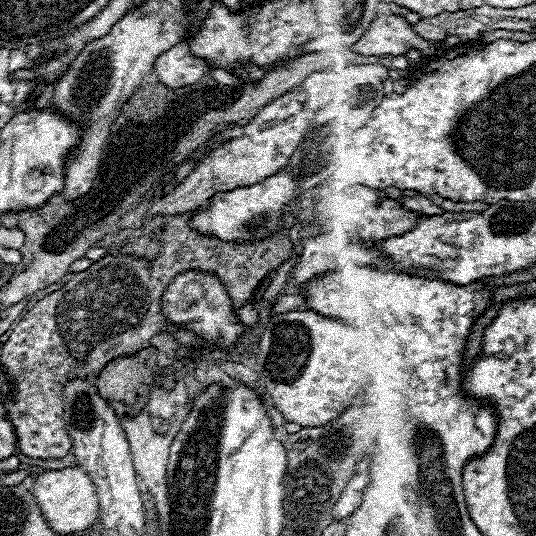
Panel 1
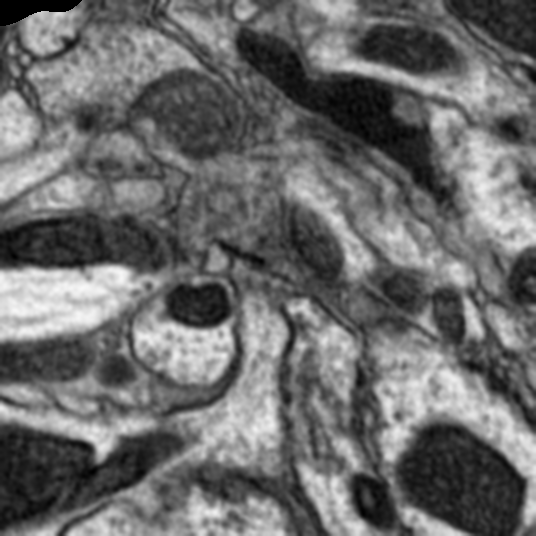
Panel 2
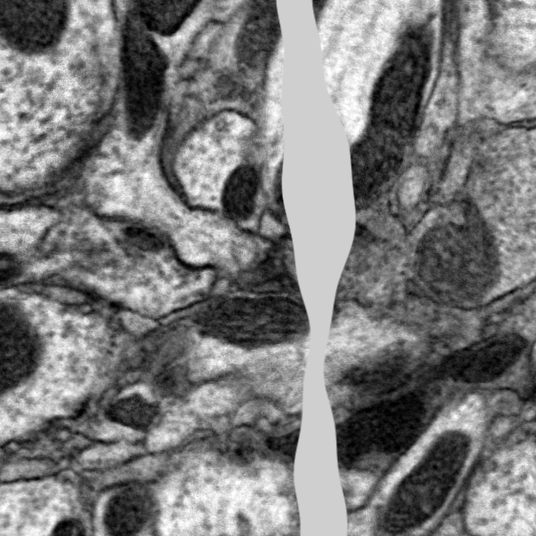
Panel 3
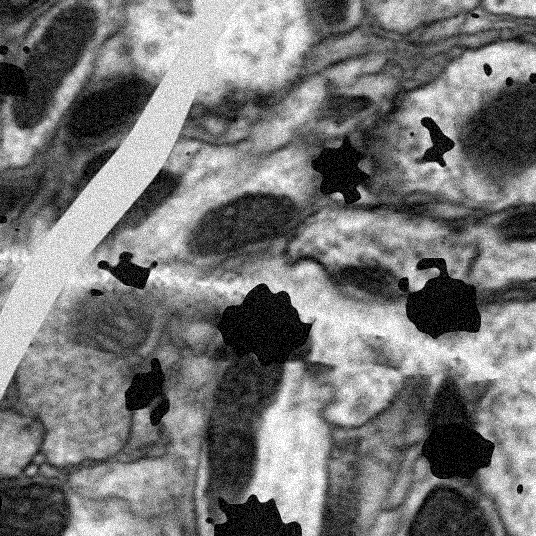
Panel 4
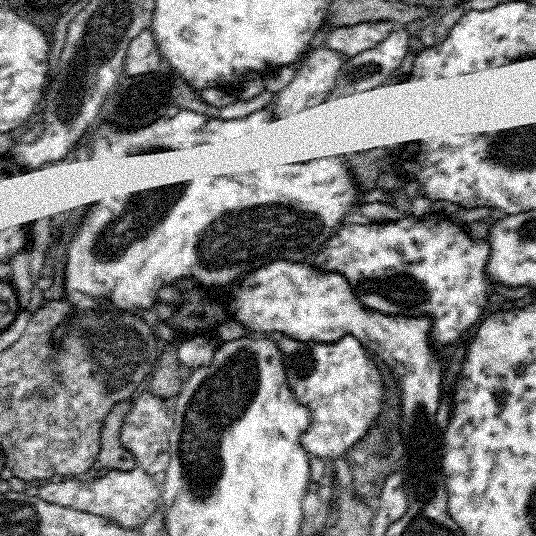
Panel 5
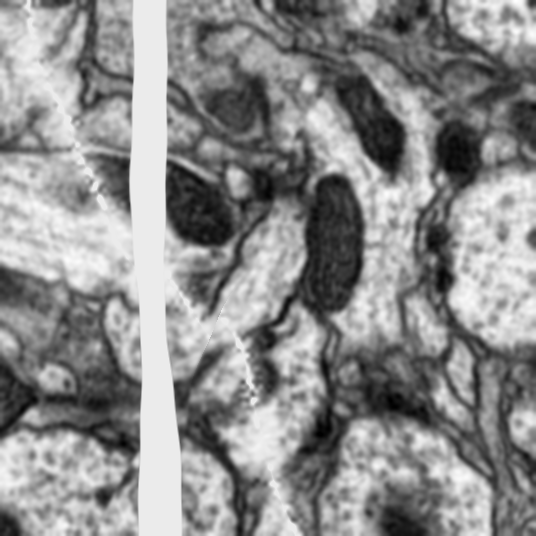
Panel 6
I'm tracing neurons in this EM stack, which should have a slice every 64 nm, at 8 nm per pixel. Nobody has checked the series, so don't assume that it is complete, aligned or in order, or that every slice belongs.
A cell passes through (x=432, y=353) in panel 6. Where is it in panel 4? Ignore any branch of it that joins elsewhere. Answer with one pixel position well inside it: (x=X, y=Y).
(x=283, y=125)

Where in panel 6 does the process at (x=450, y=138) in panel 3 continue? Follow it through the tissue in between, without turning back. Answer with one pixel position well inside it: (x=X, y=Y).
(x=97, y=84)

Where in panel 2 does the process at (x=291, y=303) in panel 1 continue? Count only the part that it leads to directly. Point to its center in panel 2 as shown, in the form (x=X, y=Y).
(x=241, y=271)

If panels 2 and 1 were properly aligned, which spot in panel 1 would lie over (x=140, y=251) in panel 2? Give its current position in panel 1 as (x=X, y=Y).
(x=222, y=395)

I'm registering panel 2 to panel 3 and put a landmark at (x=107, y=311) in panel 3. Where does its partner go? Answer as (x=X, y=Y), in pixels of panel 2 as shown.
(x=368, y=385)

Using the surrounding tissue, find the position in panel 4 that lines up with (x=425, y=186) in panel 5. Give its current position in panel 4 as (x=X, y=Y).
(x=404, y=173)

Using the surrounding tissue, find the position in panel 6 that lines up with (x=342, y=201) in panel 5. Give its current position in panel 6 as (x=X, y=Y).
(x=352, y=329)

